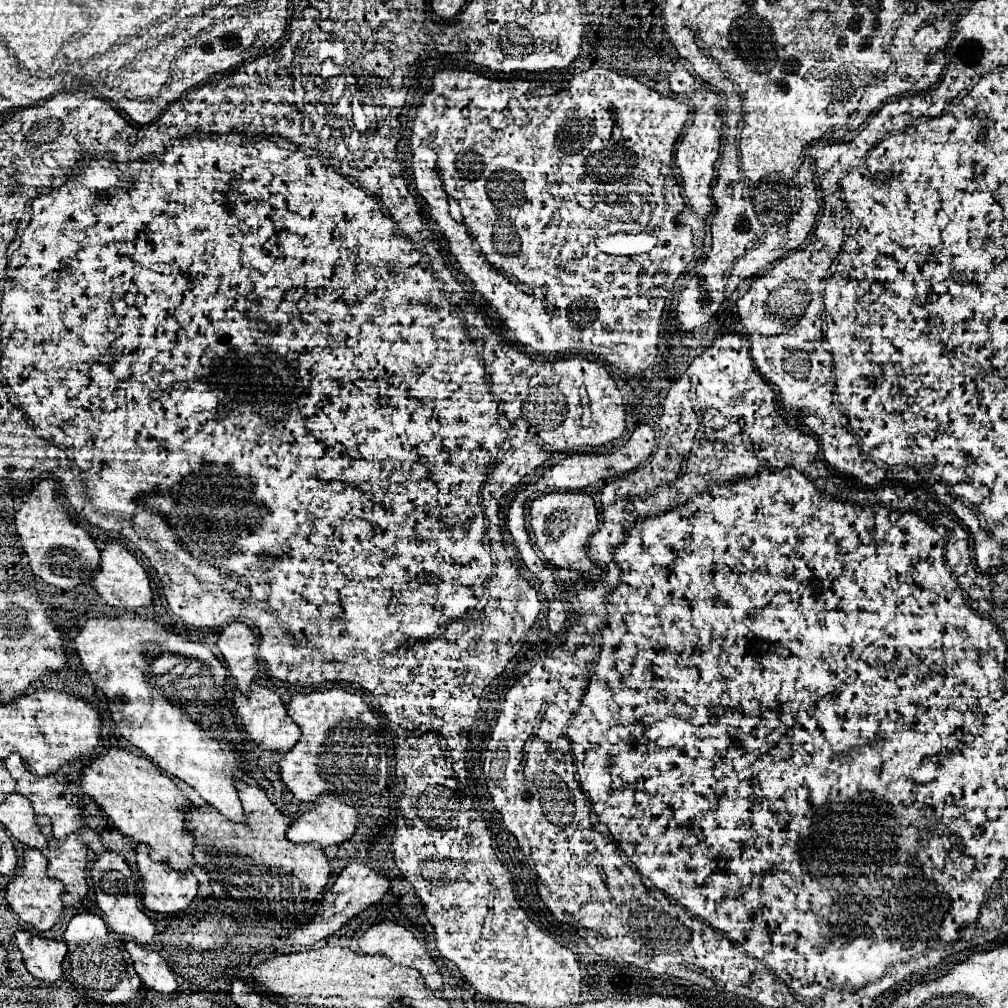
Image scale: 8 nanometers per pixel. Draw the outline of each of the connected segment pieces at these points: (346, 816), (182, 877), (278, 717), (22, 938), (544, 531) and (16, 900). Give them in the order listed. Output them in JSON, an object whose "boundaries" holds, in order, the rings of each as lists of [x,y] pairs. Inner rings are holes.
{"boundaries":[[[[321,796],[317,806],[301,814],[289,828],[287,838],[299,844],[317,844],[321,848],[341,844],[355,832],[357,810],[333,796]]],[[[137,846],[135,862],[143,880],[143,906],[151,912],[182,912],[197,896],[197,880],[191,872],[175,872],[165,862],[153,862],[145,846]]],[[[255,684],[251,686],[249,694],[241,692],[235,694],[233,706],[235,706],[235,722],[245,728],[245,732],[249,734],[249,742],[255,742],[263,750],[275,750],[275,752],[287,752],[289,748],[293,748],[293,744],[297,744],[301,730],[291,720],[291,716],[285,710],[285,704],[275,692]]],[[[21,930],[15,936],[23,962],[35,978],[45,982],[61,978],[61,962],[67,954],[67,944],[63,940],[49,940],[27,930]]],[[[573,492],[573,494],[541,494],[533,500],[529,510],[529,522],[537,538],[537,546],[541,552],[533,550],[521,564],[553,564],[556,568],[566,568],[581,572],[597,570],[587,558],[589,538],[597,528],[597,508],[589,494]]],[[[27,848],[25,854],[23,854],[23,866],[17,870],[15,876],[17,876],[17,878],[13,878],[13,880],[7,884],[7,890],[5,890],[5,898],[7,898],[9,906],[11,906],[11,910],[13,910],[21,920],[25,920],[27,924],[31,924],[35,930],[39,930],[39,932],[51,930],[53,924],[57,922],[57,918],[59,918],[61,912],[63,912],[61,894],[65,892],[65,888],[63,888],[61,882],[51,880],[51,878],[47,876],[47,858],[41,854],[41,850]]]]}

